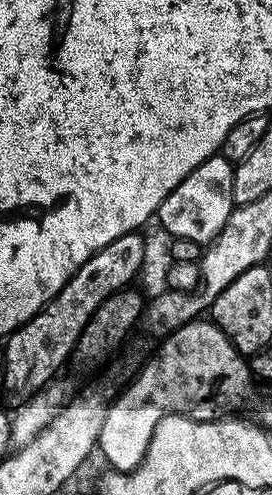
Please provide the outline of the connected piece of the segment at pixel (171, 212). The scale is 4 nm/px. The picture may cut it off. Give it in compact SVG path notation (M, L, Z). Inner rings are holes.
M211 155L180 182L162 202L158 220L172 239L186 238L199 245L207 245L218 237L226 221L232 216L232 173L234 167L223 155Z

